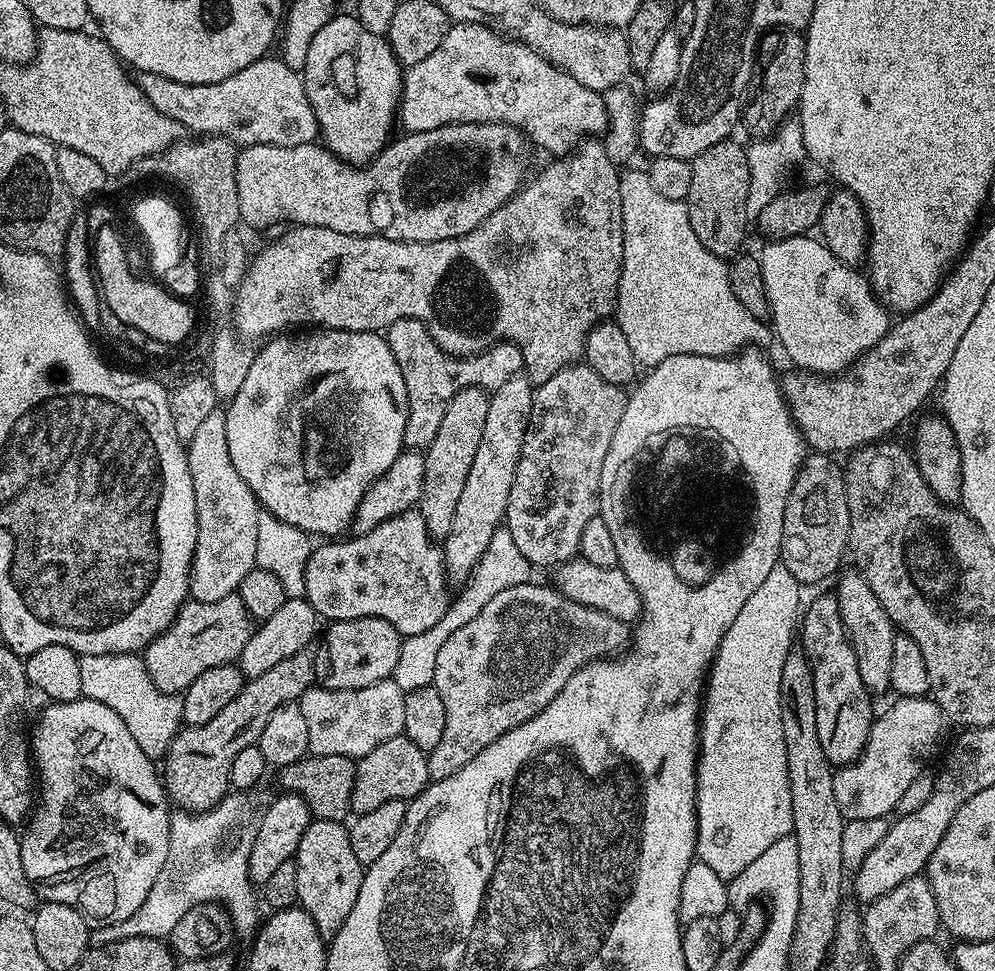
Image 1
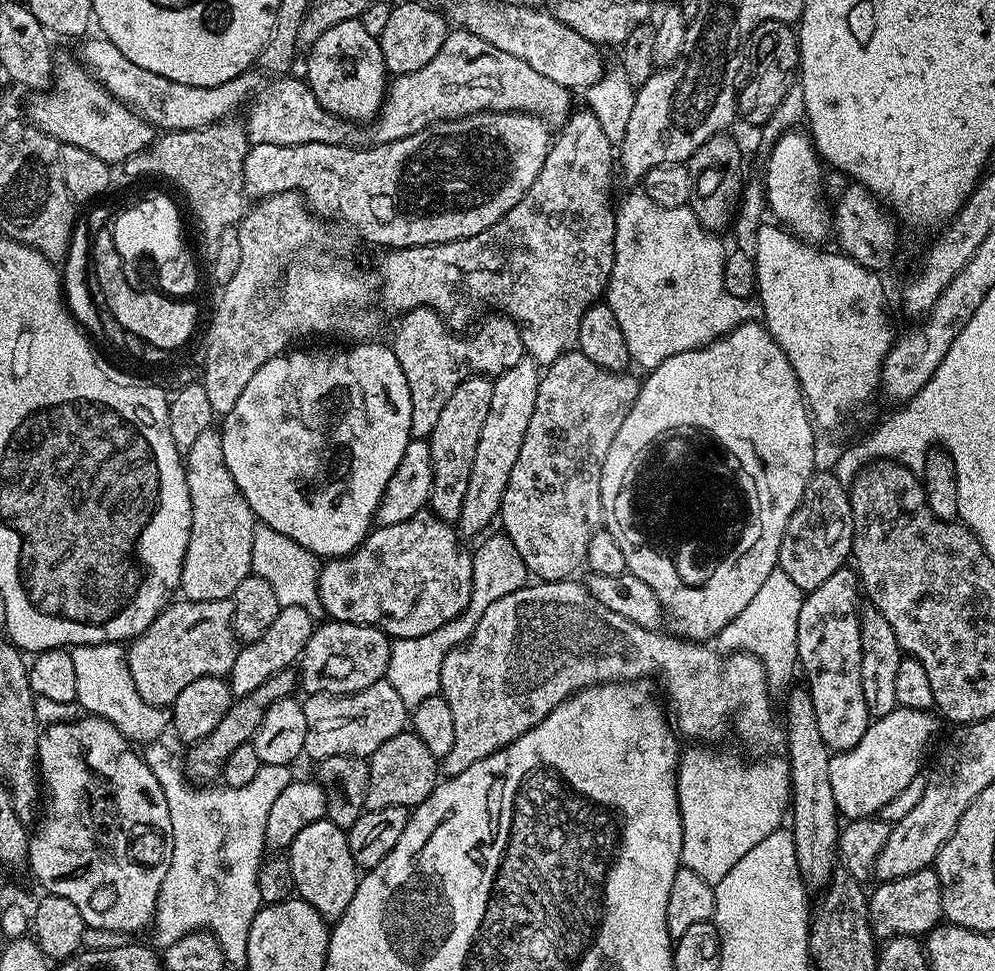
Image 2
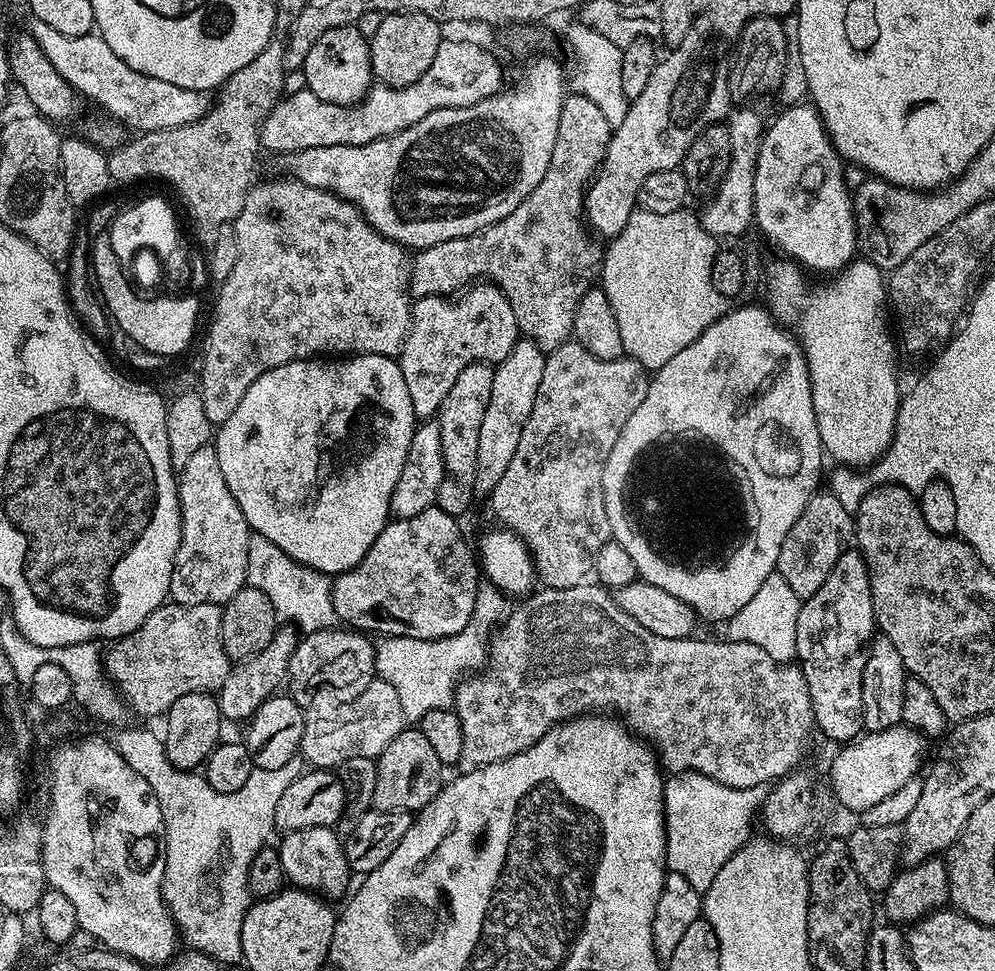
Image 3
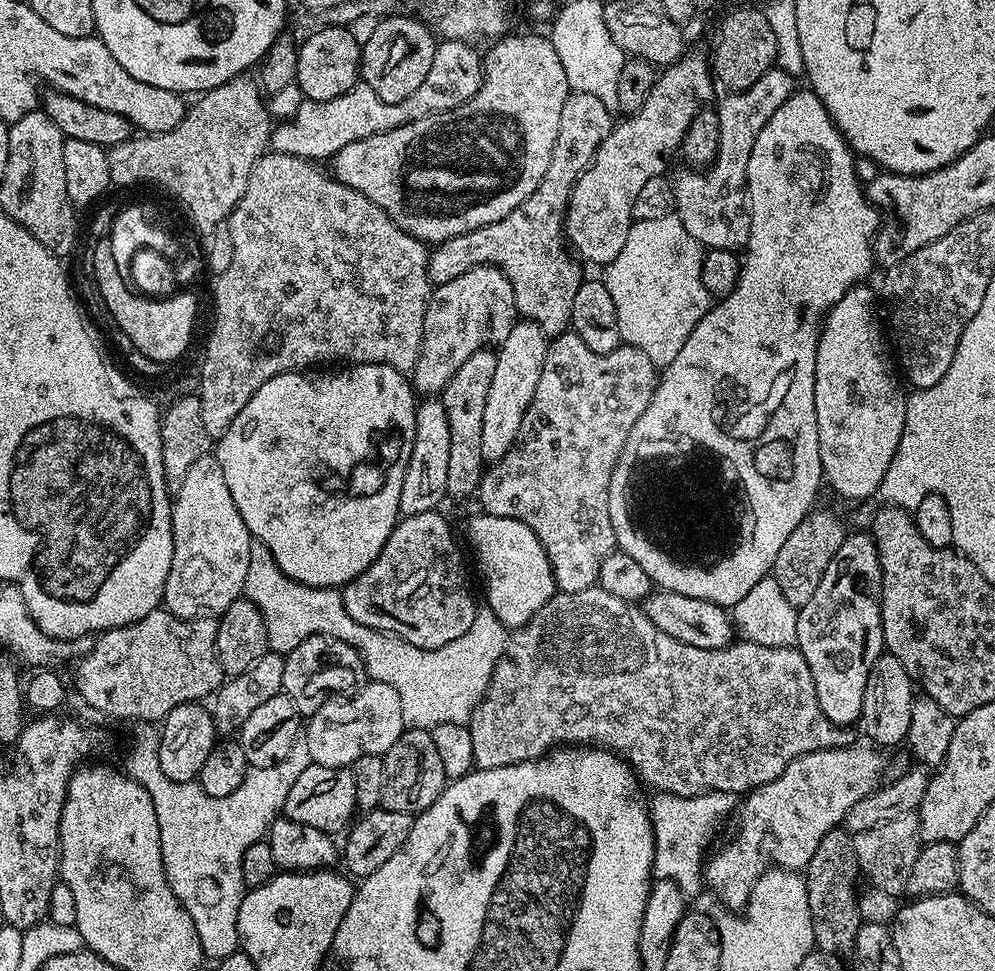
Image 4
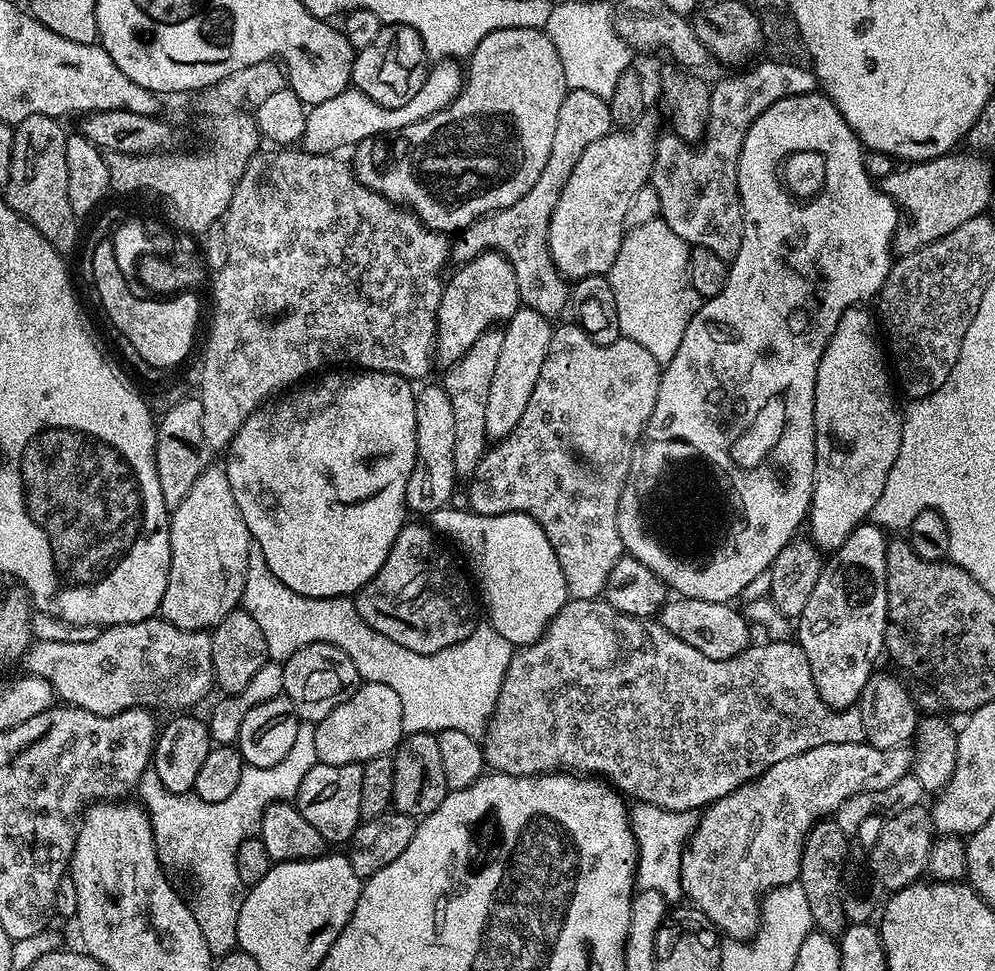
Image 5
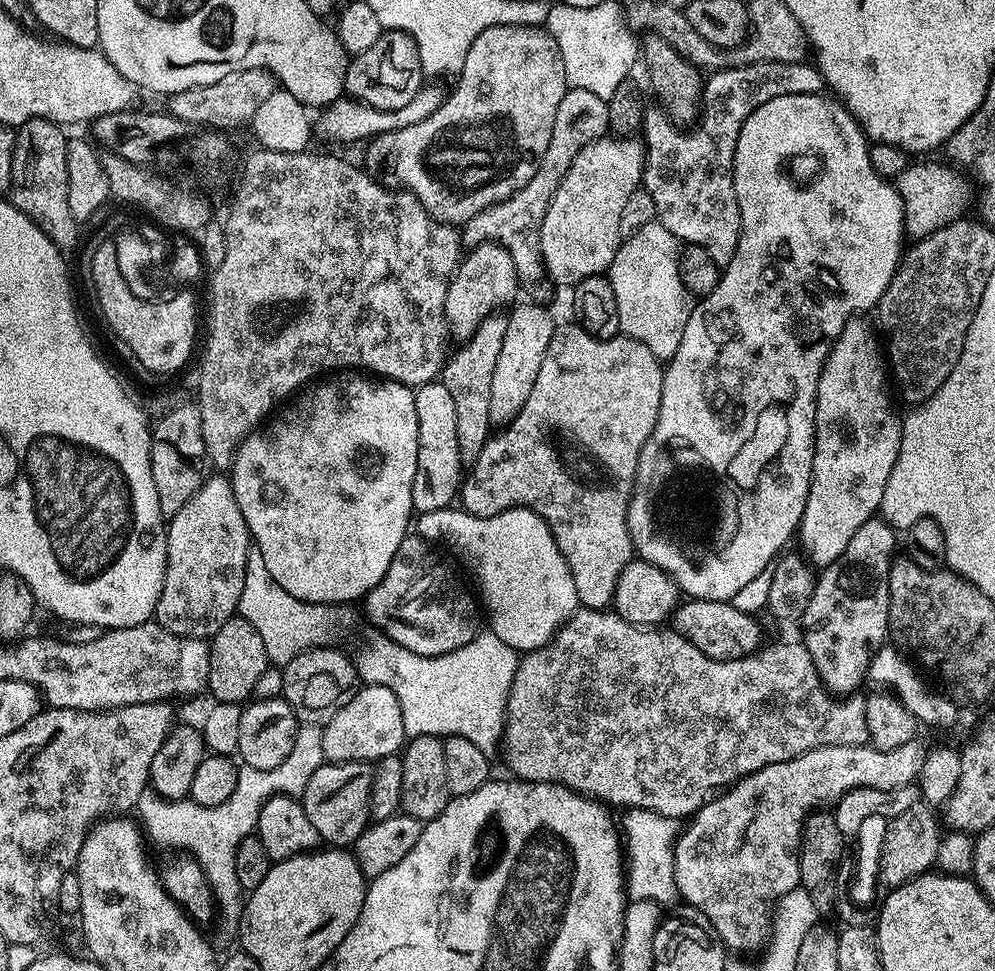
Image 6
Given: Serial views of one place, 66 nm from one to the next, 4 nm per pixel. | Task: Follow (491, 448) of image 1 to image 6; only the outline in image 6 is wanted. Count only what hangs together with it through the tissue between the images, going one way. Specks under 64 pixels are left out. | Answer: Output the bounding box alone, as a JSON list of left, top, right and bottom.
[490,304,558,426]

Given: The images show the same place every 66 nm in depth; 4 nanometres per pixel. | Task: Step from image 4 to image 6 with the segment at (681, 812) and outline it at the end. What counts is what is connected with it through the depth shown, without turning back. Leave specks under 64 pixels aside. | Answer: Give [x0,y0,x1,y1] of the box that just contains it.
[619,808,678,905]

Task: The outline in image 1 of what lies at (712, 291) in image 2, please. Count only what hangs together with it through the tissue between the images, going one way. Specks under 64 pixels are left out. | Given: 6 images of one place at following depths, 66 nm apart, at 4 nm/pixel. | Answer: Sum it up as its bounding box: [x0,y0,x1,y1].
[614,170,774,370]

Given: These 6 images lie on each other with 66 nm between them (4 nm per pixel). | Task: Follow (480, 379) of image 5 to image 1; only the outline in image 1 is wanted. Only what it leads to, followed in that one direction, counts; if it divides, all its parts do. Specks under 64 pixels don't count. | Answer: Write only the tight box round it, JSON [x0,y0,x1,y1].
[418,388,489,542]

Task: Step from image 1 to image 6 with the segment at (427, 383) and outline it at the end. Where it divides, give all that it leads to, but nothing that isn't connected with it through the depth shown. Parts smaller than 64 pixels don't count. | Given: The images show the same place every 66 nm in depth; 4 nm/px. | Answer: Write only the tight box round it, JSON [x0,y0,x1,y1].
[444,242,518,338]

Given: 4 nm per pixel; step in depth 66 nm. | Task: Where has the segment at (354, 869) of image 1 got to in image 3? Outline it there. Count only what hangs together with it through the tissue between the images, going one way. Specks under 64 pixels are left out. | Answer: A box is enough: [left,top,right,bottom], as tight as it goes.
[278,828,350,902]

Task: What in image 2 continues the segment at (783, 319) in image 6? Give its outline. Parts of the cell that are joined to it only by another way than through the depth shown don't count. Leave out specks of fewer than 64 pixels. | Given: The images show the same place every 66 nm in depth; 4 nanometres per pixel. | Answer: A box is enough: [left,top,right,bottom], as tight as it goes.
[600,130,834,642]

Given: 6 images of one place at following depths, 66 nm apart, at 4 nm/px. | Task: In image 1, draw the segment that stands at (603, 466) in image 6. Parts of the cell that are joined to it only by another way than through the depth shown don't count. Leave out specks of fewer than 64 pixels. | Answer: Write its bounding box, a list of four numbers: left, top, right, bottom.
[504,362,628,569]

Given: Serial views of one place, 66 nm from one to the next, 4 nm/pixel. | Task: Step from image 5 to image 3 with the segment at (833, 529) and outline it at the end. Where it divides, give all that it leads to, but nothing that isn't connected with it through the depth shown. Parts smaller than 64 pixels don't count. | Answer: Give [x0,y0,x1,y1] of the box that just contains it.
[766,258,902,470]

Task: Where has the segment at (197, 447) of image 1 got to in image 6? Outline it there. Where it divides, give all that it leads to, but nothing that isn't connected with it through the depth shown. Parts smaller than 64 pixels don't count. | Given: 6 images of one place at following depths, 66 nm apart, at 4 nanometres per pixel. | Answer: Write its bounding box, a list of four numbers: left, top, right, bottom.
[154,474,250,641]

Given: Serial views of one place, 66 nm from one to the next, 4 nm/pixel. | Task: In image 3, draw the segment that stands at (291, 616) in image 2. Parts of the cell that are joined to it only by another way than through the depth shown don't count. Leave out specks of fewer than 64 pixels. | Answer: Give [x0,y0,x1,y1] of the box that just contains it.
[215,626,298,722]

